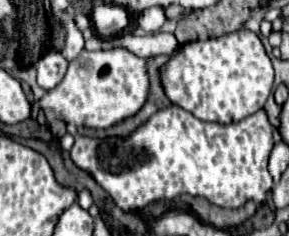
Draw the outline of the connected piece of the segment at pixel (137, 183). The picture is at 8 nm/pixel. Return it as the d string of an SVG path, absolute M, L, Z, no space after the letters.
M171 105L153 113L141 127L137 127L129 137L75 137L75 145L71 149L73 163L87 171L121 207L123 211L139 211L149 203L161 199L177 199L181 195L197 195L205 197L209 203L225 207L225 209L239 209L247 201L255 201L261 207L267 195L273 189L273 177L267 169L269 157L273 151L273 127L267 119L267 111L261 109L239 123L221 125L221 123L207 123L193 117L189 111Z

